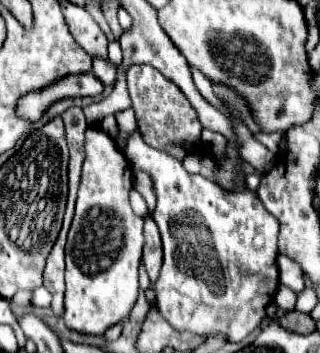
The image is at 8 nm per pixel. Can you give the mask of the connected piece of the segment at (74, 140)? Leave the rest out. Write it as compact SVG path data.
M73 106L69 110L65 110L61 114L63 124L65 124L65 132L67 132L67 146L69 146L69 196L67 196L67 210L65 210L65 222L63 224L71 224L73 218L73 208L75 208L75 200L77 200L77 188L79 188L79 180L81 180L81 166L85 160L85 152L83 152L83 138L85 138L85 116L83 110Z

